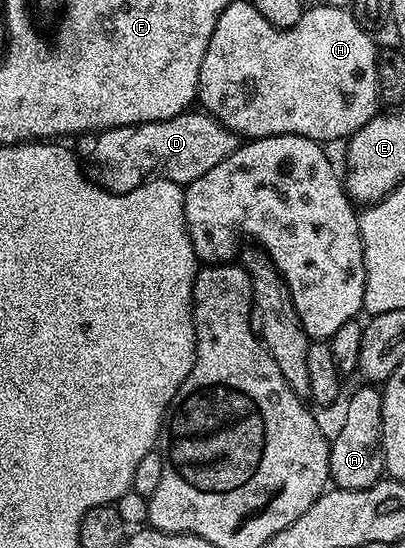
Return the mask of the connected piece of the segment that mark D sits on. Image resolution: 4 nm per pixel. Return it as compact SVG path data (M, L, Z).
M185 111L174 118L160 122L138 123L136 126L113 127L111 130L96 134L90 133L90 143L94 143L94 151L81 151L81 156L95 162L105 161L95 180L99 186L114 194L121 194L123 189L138 188L140 184L147 182L153 173L158 172L163 178L170 179L185 187L197 177L202 177L204 173L208 173L213 166L230 156L240 145L239 136L232 134L214 116L203 111L192 112Z

